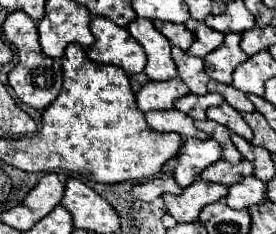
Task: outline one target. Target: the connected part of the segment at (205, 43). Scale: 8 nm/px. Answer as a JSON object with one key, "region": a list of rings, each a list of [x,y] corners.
{"region":[[[189,19],[185,25],[187,25],[187,29],[193,33],[193,45],[187,49],[187,53],[191,53],[191,55],[195,55],[195,57],[205,57],[205,55],[209,55],[209,53],[215,51],[215,49],[223,43],[223,39],[225,39],[223,33],[207,27],[203,21]]]}

